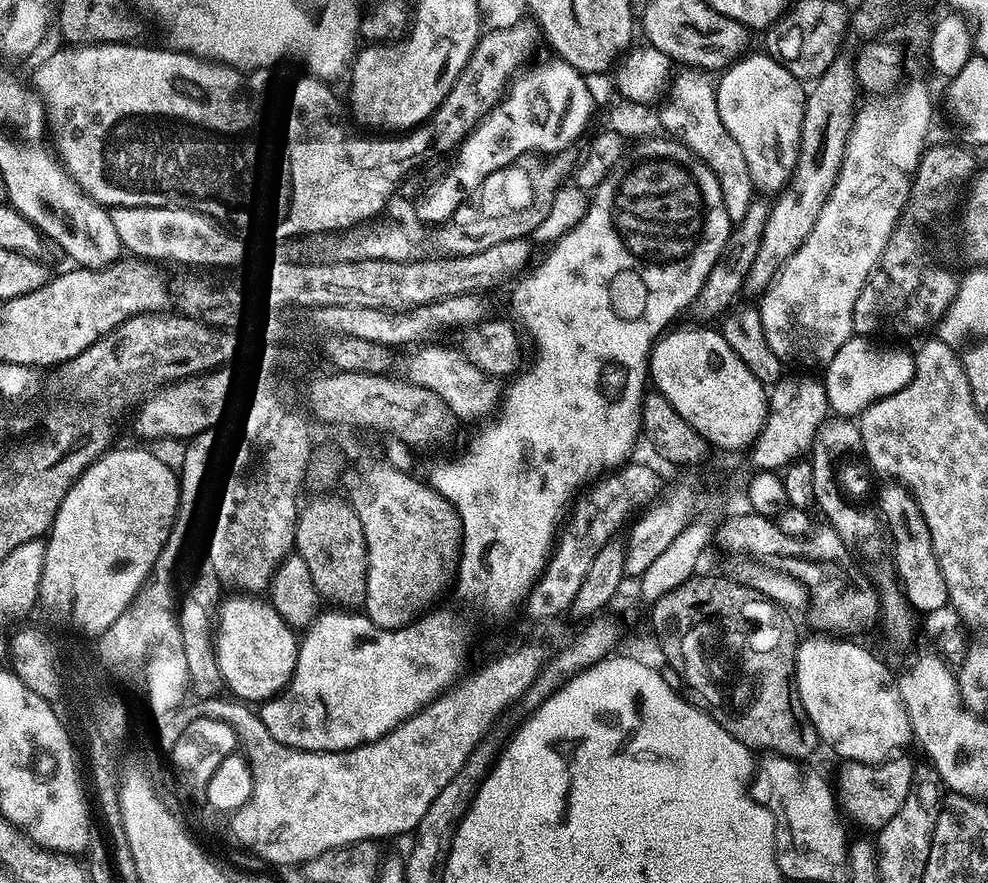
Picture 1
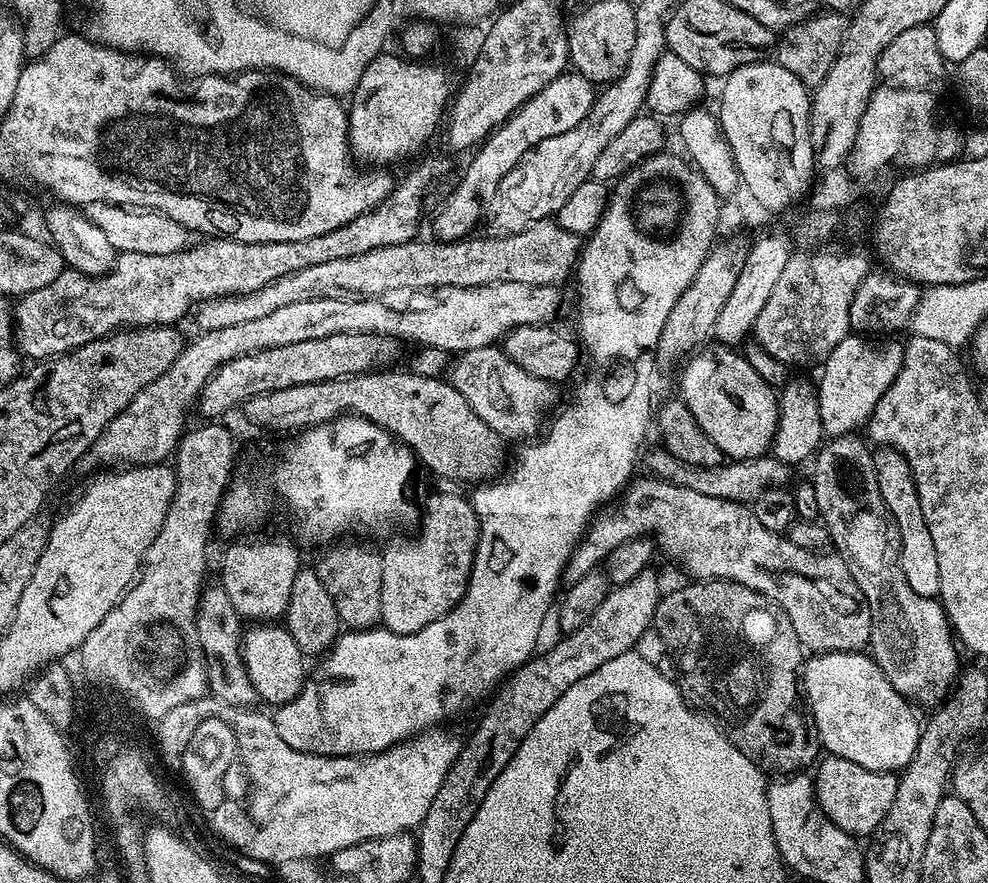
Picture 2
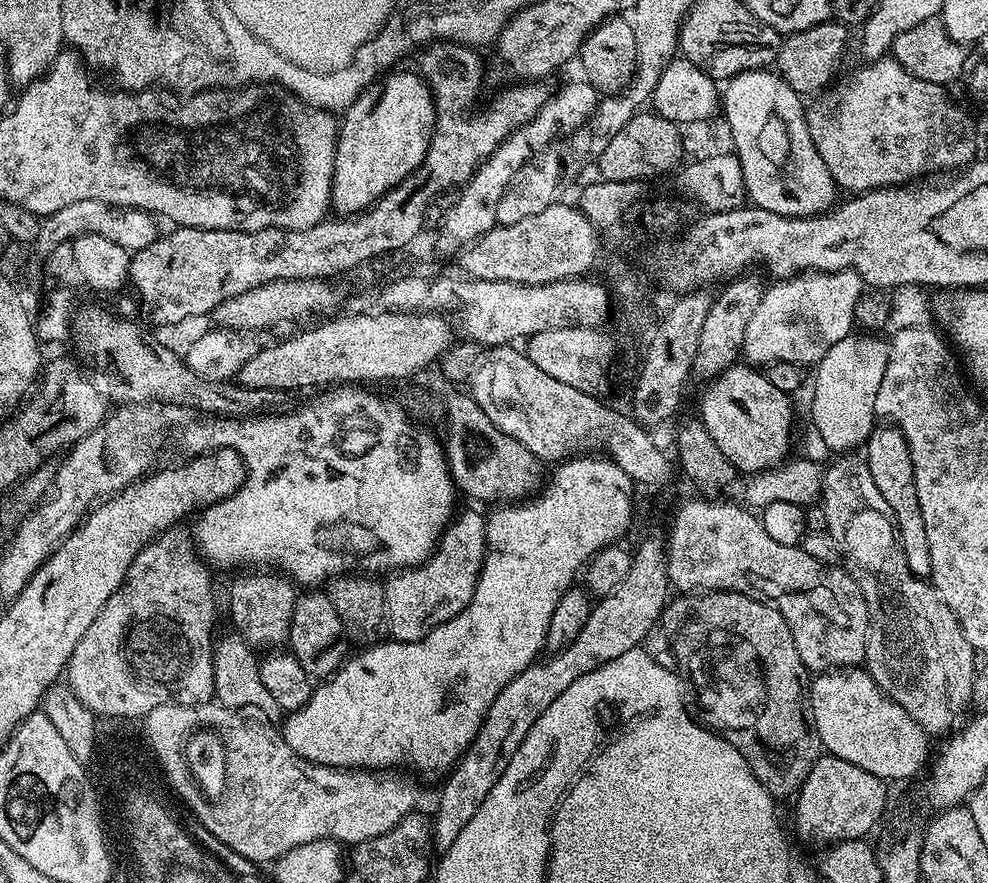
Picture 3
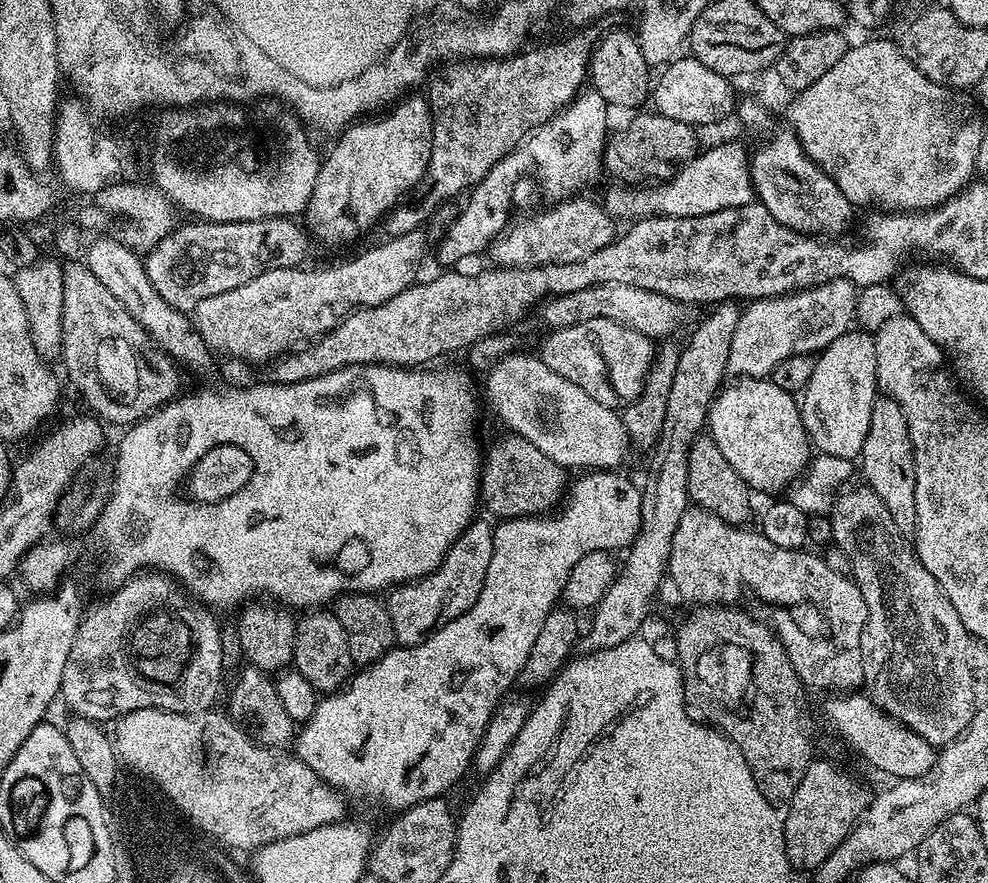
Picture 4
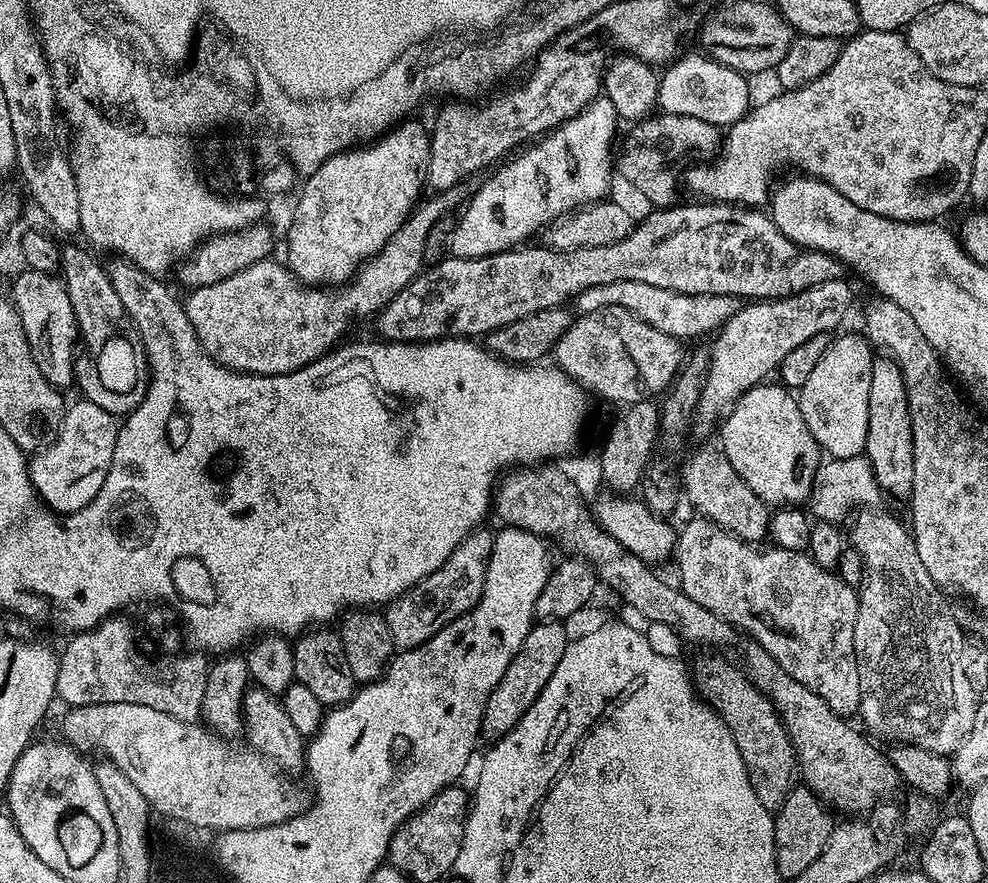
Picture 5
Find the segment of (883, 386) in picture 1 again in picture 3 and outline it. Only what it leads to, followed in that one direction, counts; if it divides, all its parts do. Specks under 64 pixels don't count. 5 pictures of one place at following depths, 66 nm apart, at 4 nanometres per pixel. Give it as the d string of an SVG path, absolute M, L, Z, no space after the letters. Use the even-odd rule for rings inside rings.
M853 334L842 338L842 342L834 342L814 368L812 424L821 442L833 448L836 454L848 454L859 449L878 420L874 398L878 394L878 386L882 386L882 374L886 374L889 341L879 340L876 334L860 335L864 336Z

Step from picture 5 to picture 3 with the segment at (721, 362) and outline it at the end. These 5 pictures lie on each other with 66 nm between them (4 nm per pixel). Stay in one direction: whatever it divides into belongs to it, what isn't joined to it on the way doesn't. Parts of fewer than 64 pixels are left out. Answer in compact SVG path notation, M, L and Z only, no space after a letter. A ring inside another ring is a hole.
M802 272L788 280L776 280L764 289L762 302L758 302L758 310L754 310L750 323L746 325L743 359L752 366L769 364L798 364L815 366L834 346L834 342L842 342L842 338L853 335L856 324L856 307L862 299L866 285L857 272Z

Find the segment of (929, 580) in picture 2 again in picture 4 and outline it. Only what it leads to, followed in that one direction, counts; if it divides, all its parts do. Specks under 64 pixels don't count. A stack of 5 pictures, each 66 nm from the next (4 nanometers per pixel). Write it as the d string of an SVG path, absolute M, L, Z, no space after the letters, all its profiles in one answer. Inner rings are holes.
M877 395L870 410L870 430L866 430L866 442L862 442L859 459L864 460L863 483L872 488L874 494L882 498L882 502L886 502L886 510L890 510L890 518L894 518L894 526L898 526L902 533L915 533L918 506L914 506L916 467L910 442L910 426L902 406L891 396Z

